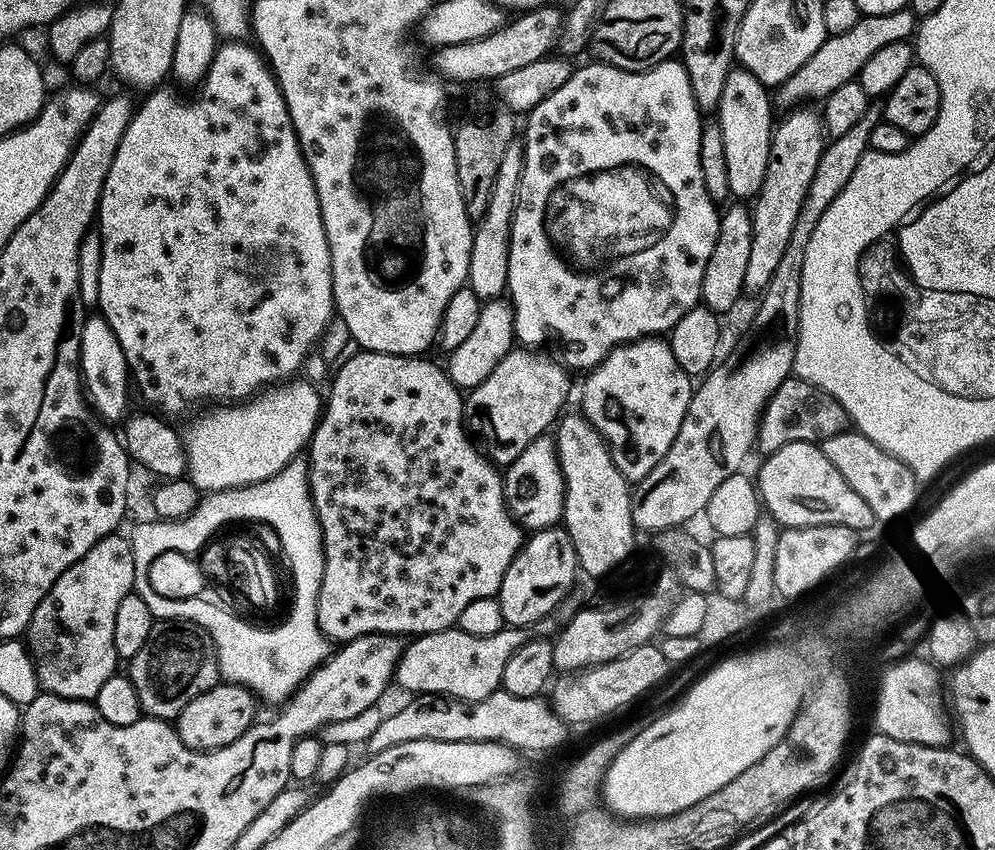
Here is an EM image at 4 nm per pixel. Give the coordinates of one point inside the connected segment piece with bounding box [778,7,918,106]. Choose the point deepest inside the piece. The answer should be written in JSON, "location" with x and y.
{"location":[840,59]}

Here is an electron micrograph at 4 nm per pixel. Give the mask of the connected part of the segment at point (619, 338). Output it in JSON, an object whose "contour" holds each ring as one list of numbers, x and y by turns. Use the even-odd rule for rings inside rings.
{"contour":[[669,58,645,67,643,70,631,72,615,68,607,62,595,63,588,64,585,68,577,67,568,81,563,82,562,86,558,87,558,90,554,90,548,97,542,98,527,113,528,125,525,128,523,125,522,128,524,169,520,183,520,197,516,203,512,229,510,230,510,266,508,267,506,292,510,297,514,314,516,340,521,345,536,350,543,345,540,343,547,338,548,331,552,331,564,343,562,360,572,370,575,368,584,368,583,370,597,368,619,344,631,344,634,340,656,338,661,334,671,333,672,327,690,309,701,303,702,278,706,274,706,262,710,262,710,254,714,254,714,242,718,238,721,214,717,201,710,198,710,194,706,190,706,182,702,178,702,162,700,161,702,113,696,104,694,90,690,86,690,78,686,74,683,63,679,59],[622,160,638,160,638,162,644,162,650,168,654,168,668,182,668,186,674,190,676,200,670,204,668,202,658,204,658,202,662,202,662,198,660,200,656,198,648,176,644,176,644,174,640,176,638,170,612,172,606,168,606,166,622,162],[636,222,642,222,642,228,654,228,654,230,642,230,642,236,638,236]]}

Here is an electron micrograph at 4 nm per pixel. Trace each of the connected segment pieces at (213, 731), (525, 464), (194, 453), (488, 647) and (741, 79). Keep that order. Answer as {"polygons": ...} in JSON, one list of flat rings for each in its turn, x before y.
{"polygons":[[[221,682,210,690,199,692,180,711,174,721,174,727,188,748,196,748,200,752,212,752,215,748,234,742,247,728,252,727,257,719,256,704,258,705,257,697,253,696,248,688,243,688,241,684]],[[551,435,539,436,503,473,504,501,516,517,517,524,525,530,555,528,564,518,564,469,560,467,560,457,556,441]],[[300,379,269,386,255,398,217,407,220,408,217,412,183,429,184,453,188,459,186,476,200,494,260,484,309,447,312,433,320,423,322,396,310,381]],[[453,626,425,636,417,636,405,647,396,664,395,683,411,694,427,694,453,701,477,702,492,695,502,685,502,674,512,652,530,639,533,629,528,626,506,626,498,634,479,636,466,634]],[[739,66,733,67,722,85,718,123,722,130,722,146,726,146,726,178,730,178,728,190,736,198,756,197,766,178,774,131,772,100,768,92,769,85,758,82,754,74]]]}

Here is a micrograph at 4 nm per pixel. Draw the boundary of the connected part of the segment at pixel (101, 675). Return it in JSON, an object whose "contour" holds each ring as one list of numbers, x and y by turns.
{"contour":[[127,535,102,538,50,586,26,629,26,647,41,689,71,700,95,701,106,678,117,675,114,614,136,583,132,542]]}

